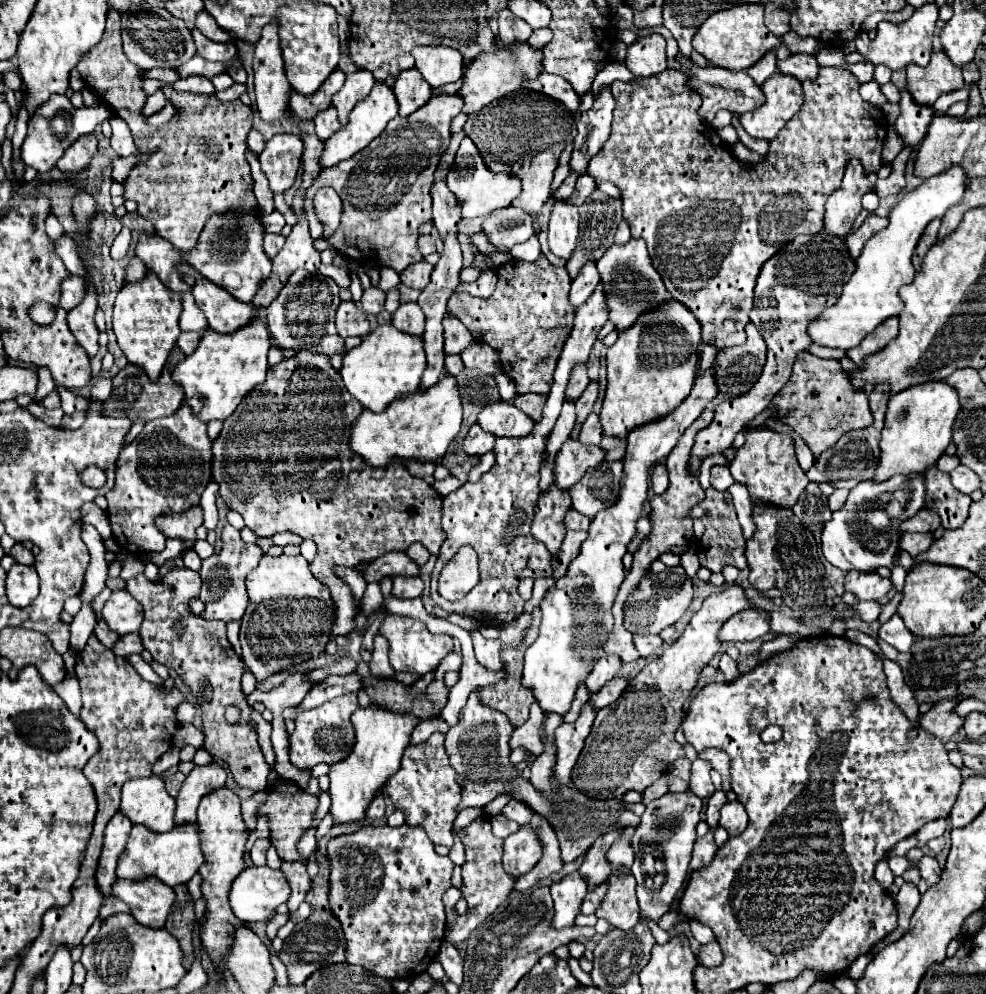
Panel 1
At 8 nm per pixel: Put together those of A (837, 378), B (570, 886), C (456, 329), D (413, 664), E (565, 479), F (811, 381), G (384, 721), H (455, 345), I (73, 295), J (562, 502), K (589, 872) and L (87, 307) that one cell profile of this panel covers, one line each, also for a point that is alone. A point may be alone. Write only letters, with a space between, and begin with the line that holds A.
A F
B
C H
D
E
G
I
J
K
L

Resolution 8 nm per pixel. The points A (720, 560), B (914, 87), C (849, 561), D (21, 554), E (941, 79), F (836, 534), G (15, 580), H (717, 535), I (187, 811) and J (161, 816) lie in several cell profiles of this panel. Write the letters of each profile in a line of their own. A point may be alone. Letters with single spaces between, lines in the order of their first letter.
A H
B E
C F
D
G
I
J

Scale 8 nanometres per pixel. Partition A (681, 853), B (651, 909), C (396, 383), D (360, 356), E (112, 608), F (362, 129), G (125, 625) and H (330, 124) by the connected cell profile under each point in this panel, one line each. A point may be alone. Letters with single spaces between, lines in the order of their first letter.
A B
C D
E G
F
H

